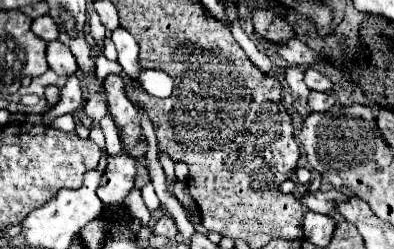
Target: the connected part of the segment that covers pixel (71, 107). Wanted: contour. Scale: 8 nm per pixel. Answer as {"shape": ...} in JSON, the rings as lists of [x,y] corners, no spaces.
{"shape":[[[76,75],[68,77],[66,79],[66,85],[62,89],[62,99],[60,103],[44,117],[44,123],[52,123],[54,117],[58,115],[64,115],[64,113],[74,113],[78,107],[80,107],[80,101],[82,101],[82,89],[80,89],[80,81]]]}

